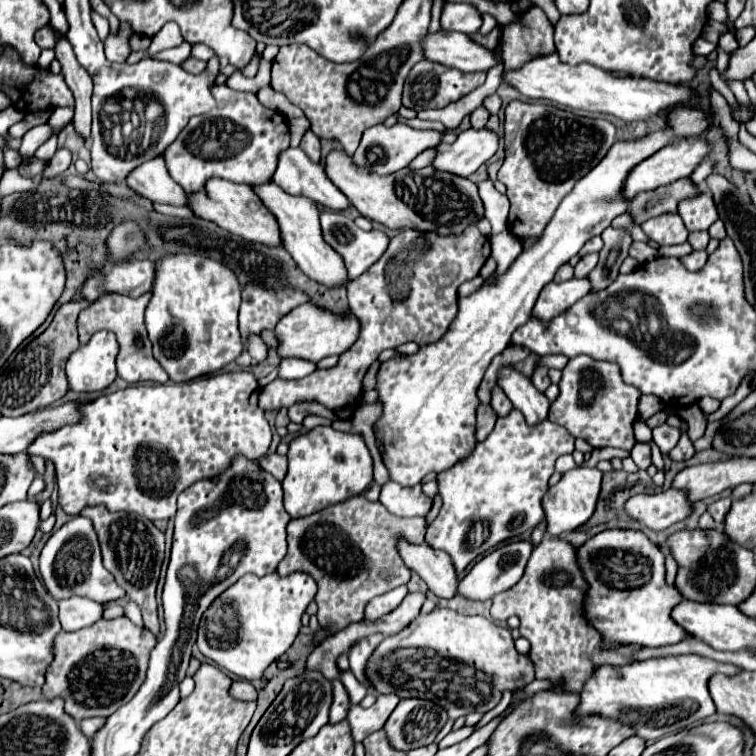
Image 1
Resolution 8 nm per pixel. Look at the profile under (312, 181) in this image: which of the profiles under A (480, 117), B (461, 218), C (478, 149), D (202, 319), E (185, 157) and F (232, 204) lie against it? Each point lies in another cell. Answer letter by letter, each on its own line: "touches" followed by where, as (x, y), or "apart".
A: apart
B: touches (337, 187)
C: apart
D: apart
E: touches (277, 160)
F: apart

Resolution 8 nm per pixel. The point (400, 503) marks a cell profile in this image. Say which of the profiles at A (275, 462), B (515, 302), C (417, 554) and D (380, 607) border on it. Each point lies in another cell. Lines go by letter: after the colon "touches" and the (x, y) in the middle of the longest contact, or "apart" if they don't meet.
A: apart
B: touches (405, 486)
C: apart
D: apart

